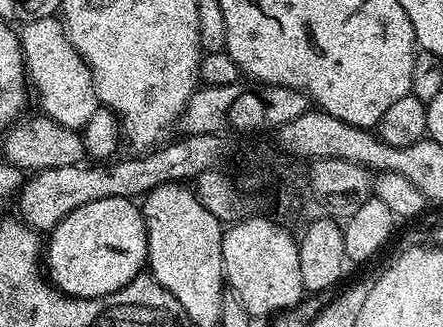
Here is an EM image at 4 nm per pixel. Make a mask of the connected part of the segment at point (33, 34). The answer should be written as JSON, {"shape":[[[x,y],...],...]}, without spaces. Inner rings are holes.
{"shape":[[[51,17],[23,23],[20,27],[22,58],[26,61],[29,86],[38,94],[41,114],[72,131],[82,129],[100,108],[92,73],[68,41],[61,18]],[[22,30],[22,31],[21,31]]]}

